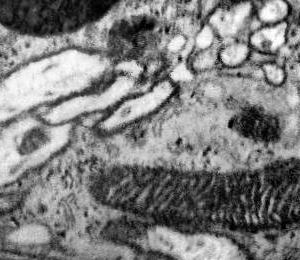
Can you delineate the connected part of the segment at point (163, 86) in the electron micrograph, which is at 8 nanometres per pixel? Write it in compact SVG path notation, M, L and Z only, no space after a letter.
M168 78L158 80L150 92L140 94L140 96L130 96L130 98L122 100L114 110L110 110L106 114L106 118L96 124L96 132L98 134L118 132L124 126L130 126L130 124L158 112L168 102L168 98L174 94L174 90L176 90L176 86Z

